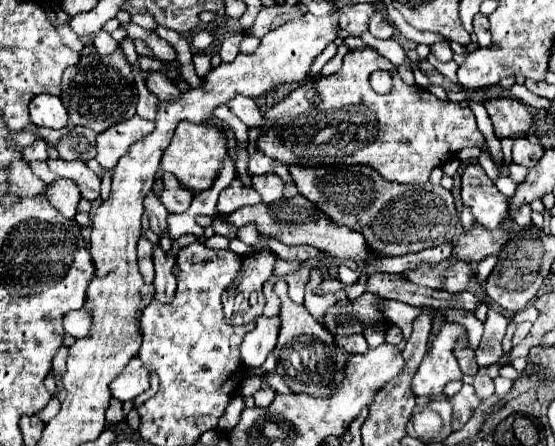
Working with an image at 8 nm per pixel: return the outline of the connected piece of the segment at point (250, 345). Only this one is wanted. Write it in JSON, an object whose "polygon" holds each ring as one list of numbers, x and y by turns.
{"polygon":[[259,317,255,321,255,329,249,331,241,343,241,361,247,367,259,367,267,359,267,355,275,349,277,343,277,317,267,319]]}

